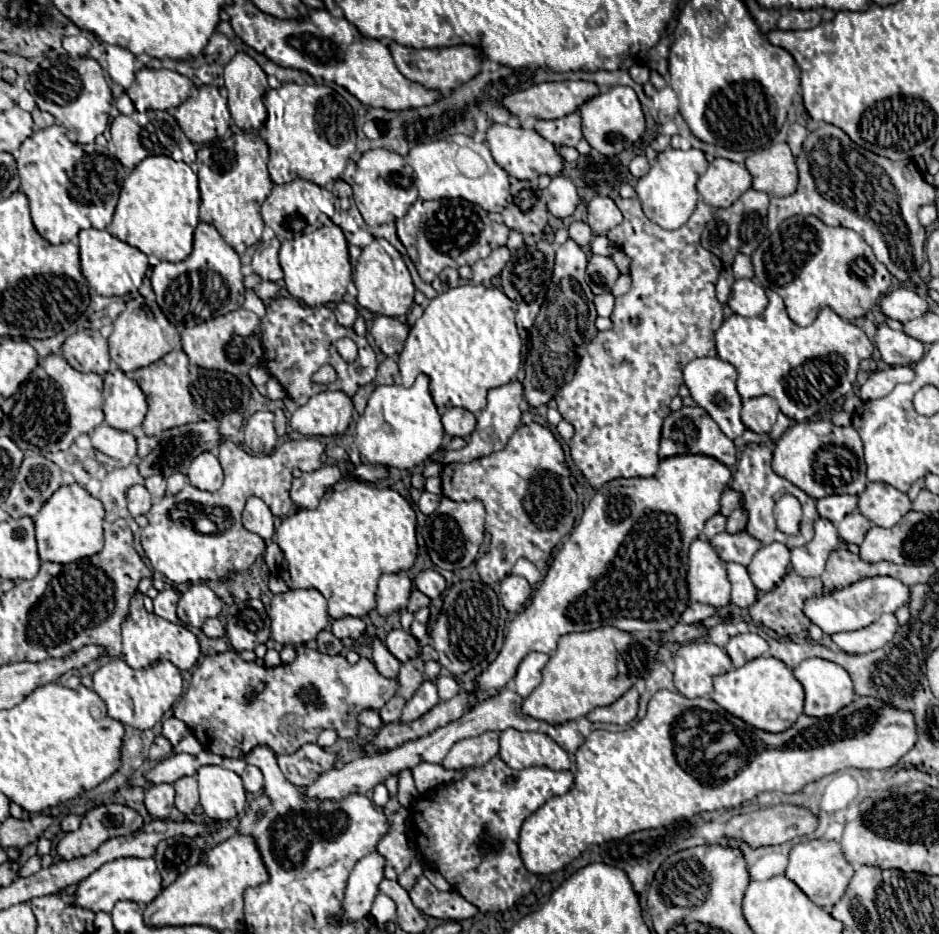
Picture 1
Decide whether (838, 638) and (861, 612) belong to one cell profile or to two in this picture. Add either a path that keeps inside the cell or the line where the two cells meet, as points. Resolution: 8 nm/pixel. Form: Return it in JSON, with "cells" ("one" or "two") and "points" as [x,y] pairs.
{"cells":"two","points":[[829,638],[834,633],[857,631],[858,629],[868,627],[868,625],[874,624],[883,614],[895,614]]}

